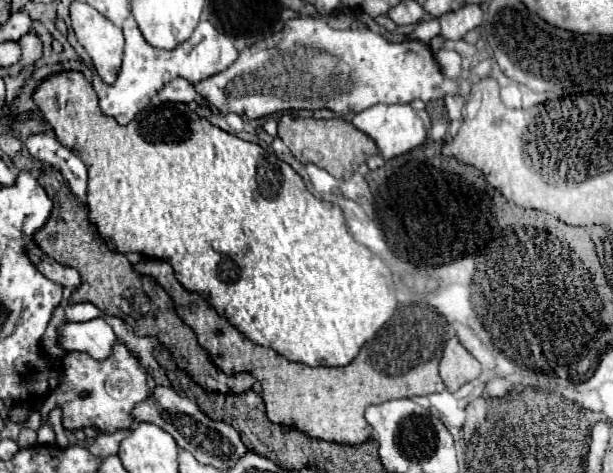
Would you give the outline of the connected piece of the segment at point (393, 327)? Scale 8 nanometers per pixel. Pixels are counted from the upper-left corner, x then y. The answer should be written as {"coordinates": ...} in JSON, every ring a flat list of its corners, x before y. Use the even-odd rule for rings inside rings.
{"coordinates":[[141,259,133,267,137,273,153,277,169,293,177,315,195,331,199,345,209,351,213,363,223,373,245,371,261,383,261,397,271,423,295,427,313,439,361,445,371,437,371,425,363,417,369,405,387,399,411,399,429,411,429,395,447,391,437,369,445,347,447,321,423,299,399,303,393,319,385,323,381,333,369,345,363,345,349,365,307,367,303,363,291,363,273,349,255,345,247,339,225,317,217,315,201,295,181,287,167,261]]}

